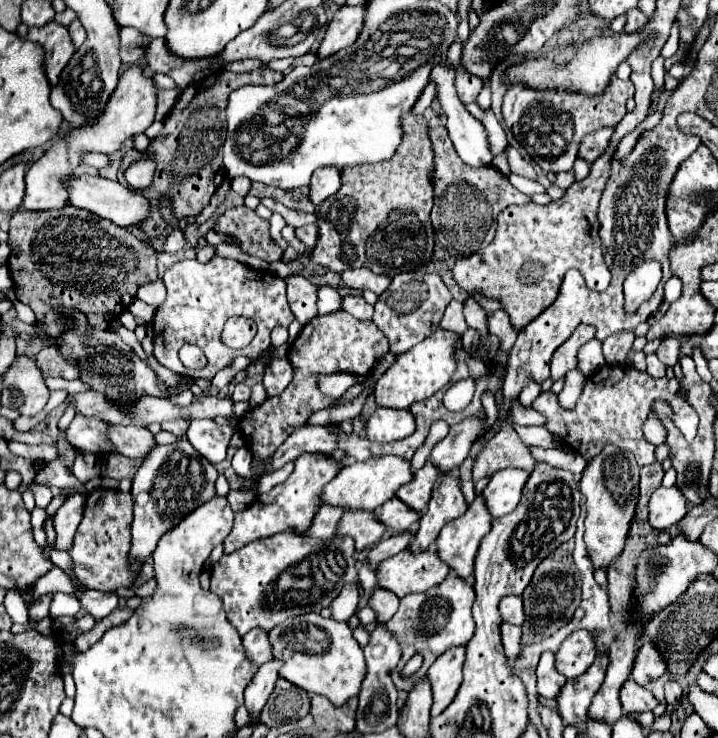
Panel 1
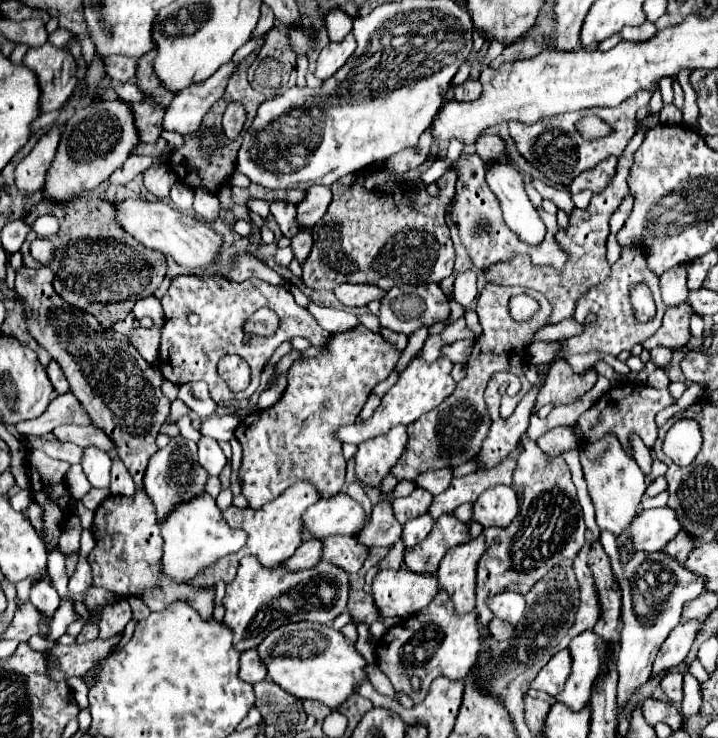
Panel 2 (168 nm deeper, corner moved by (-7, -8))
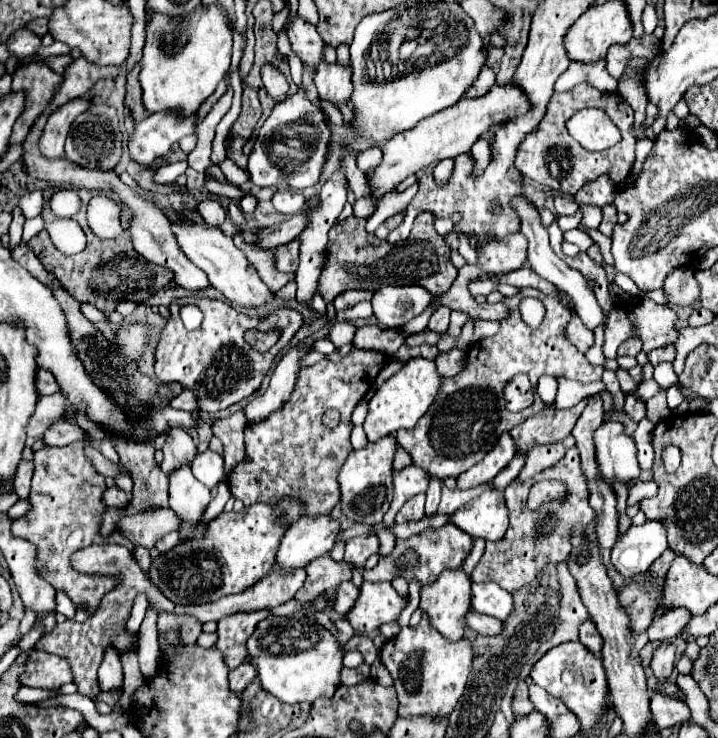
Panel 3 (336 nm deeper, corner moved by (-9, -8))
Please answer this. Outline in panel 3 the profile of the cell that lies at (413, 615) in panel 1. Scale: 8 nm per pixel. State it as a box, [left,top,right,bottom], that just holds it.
[381,619,473,719]

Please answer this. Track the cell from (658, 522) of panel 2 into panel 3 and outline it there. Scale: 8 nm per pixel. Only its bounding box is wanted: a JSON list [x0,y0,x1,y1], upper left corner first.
[611,521,669,583]

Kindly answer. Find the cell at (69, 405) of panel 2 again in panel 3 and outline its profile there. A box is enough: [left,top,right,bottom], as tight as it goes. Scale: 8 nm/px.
[25,393,69,439]

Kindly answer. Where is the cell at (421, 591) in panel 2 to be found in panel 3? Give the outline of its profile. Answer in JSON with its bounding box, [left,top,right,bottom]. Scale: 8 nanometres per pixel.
[345,581,407,633]

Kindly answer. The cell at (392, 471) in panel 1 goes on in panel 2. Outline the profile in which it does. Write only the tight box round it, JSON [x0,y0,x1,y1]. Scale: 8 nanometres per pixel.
[305,493,365,539]

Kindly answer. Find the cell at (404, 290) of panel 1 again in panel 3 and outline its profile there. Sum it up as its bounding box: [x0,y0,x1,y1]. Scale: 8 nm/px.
[373,285,433,329]

